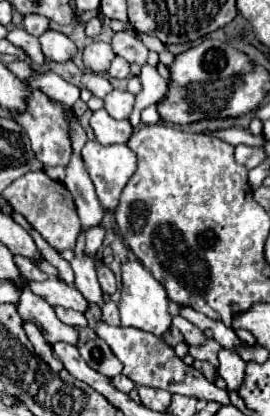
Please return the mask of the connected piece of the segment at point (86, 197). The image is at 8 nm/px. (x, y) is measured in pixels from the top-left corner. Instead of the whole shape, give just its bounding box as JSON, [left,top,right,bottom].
[63,127,105,229]

